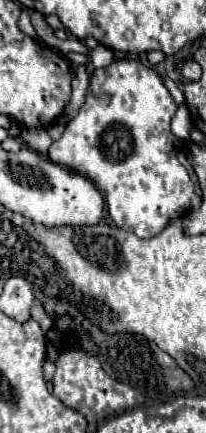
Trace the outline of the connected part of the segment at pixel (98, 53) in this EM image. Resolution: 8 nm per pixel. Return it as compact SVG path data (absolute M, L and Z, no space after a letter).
M98 45L98 47L92 49L92 53L90 53L90 61L92 61L94 67L106 67L106 65L112 63L112 59L114 59L112 49L108 49L108 47L104 47L104 45Z

